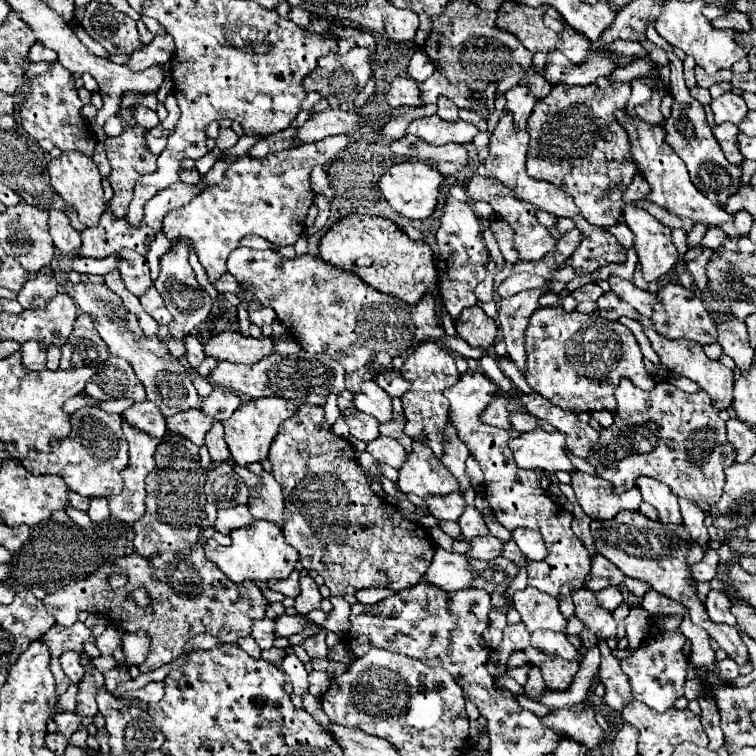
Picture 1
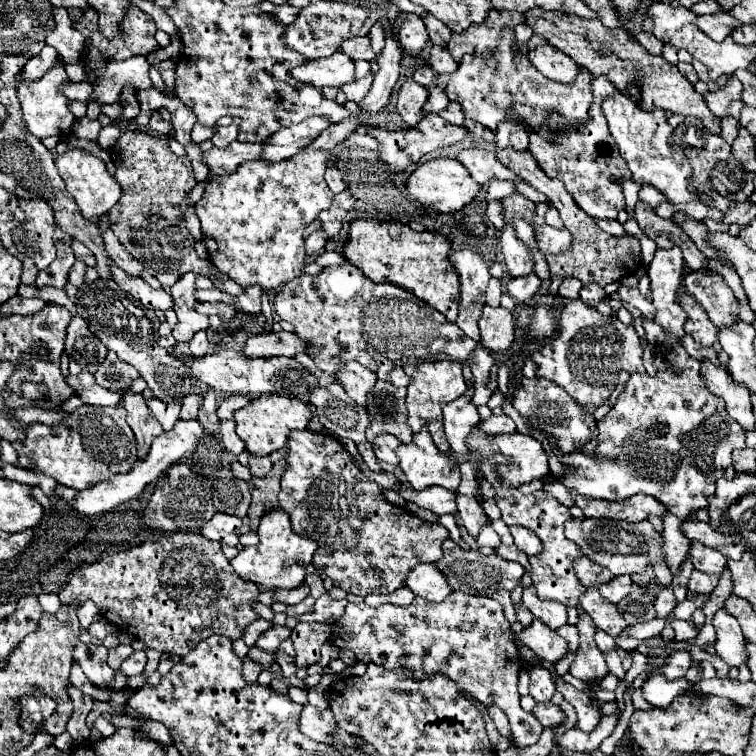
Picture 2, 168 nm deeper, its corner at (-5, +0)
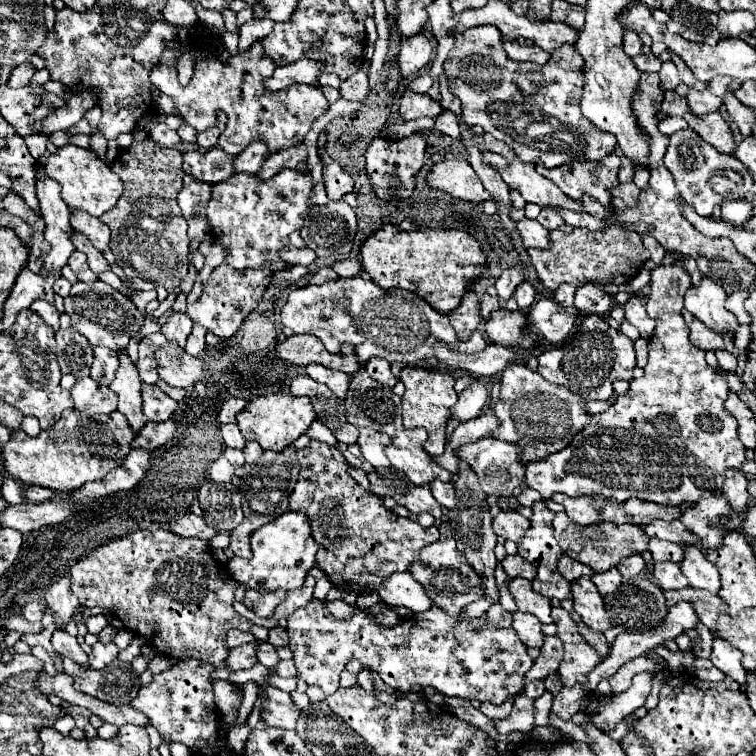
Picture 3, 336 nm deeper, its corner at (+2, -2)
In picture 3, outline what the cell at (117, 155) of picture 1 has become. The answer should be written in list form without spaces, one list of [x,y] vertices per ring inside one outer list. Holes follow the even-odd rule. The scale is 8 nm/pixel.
[[[133,143],[127,149],[121,149],[117,159],[111,163],[111,169],[121,177],[125,189],[117,205],[101,215],[111,229],[111,251],[117,257],[117,265],[129,275],[151,281],[155,285],[163,285],[167,291],[173,291],[187,277],[187,253],[189,253],[189,237],[187,237],[187,219],[181,213],[177,203],[177,193],[183,187],[183,155],[177,149],[157,147],[153,143]]]

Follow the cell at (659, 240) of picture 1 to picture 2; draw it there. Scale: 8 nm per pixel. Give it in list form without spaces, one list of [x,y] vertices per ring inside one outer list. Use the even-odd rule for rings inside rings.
[[[678,247],[674,249],[658,249],[654,261],[648,267],[648,277],[652,281],[652,303],[656,307],[654,321],[666,331],[666,339],[654,351],[654,367],[656,363],[670,363],[668,367],[656,367],[656,375],[632,375],[626,383],[626,391],[616,399],[614,407],[606,417],[598,421],[598,435],[588,441],[584,447],[572,451],[562,457],[564,475],[548,475],[550,481],[560,481],[568,489],[590,497],[590,499],[606,499],[606,501],[622,501],[636,493],[646,493],[656,497],[666,509],[678,519],[686,521],[690,513],[704,509],[708,505],[708,495],[714,493],[718,479],[732,479],[732,451],[744,449],[744,429],[728,417],[724,409],[724,401],[716,397],[704,383],[700,375],[700,361],[692,359],[686,349],[680,345],[684,333],[684,323],[688,315],[676,301],[676,293],[682,285],[684,275],[684,257]]]

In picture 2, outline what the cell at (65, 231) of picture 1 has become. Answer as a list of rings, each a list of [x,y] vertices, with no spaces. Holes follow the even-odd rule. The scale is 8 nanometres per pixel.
[[[74,241],[72,249],[74,249],[74,255],[76,255],[78,261],[82,261],[82,263],[88,265],[88,267],[94,267],[94,265],[96,265],[96,259],[94,259],[92,251],[90,251],[86,245],[82,245],[80,241]]]

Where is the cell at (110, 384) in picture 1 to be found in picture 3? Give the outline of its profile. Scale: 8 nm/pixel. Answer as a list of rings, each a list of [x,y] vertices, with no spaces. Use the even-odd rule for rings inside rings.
[[[93,347],[93,353],[95,353],[95,361],[91,365],[91,377],[97,383],[109,387],[119,367],[119,355],[107,347]]]

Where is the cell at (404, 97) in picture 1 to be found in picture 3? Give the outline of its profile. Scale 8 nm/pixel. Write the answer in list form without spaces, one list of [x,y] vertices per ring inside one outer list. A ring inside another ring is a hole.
[[[409,89],[403,93],[399,105],[399,113],[405,121],[419,119],[419,117],[437,117],[441,111],[443,107],[437,101],[433,101],[429,95],[419,95]]]

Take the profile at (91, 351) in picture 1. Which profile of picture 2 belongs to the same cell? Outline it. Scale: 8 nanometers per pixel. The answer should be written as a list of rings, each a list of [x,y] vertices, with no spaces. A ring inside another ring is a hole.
[[[74,317],[66,329],[66,355],[70,359],[70,373],[80,375],[82,371],[96,373],[98,365],[106,357],[104,343],[90,333],[82,317]]]

